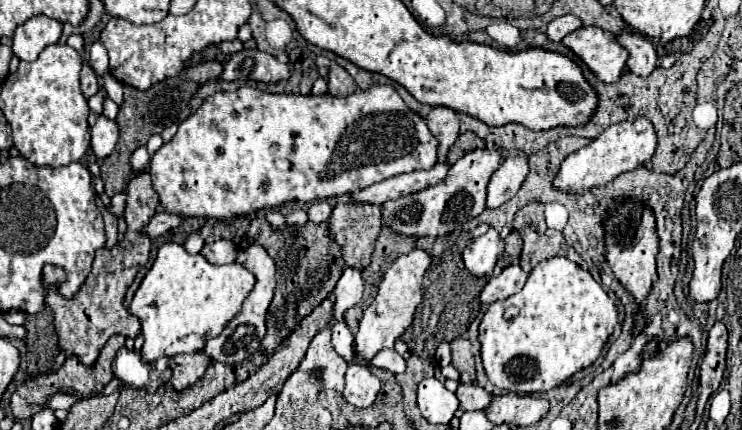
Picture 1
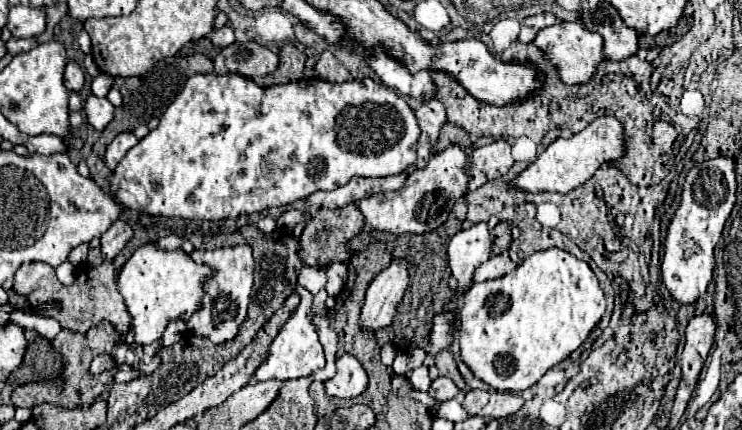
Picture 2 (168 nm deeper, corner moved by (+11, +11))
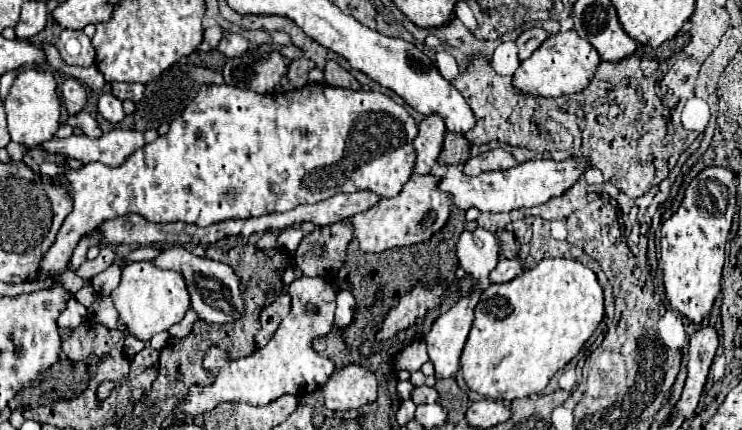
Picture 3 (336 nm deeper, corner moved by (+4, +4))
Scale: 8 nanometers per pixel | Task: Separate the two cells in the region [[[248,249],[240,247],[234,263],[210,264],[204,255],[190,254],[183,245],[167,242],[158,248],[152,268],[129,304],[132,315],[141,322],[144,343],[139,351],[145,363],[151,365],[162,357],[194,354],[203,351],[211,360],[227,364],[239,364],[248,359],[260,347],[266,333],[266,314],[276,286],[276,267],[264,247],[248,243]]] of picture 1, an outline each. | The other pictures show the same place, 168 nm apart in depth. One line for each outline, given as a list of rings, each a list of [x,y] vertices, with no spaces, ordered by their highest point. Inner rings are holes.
[[[167,242],[158,248],[152,268],[146,273],[142,283],[134,293],[129,304],[132,315],[141,322],[144,343],[139,351],[145,363],[151,365],[162,357],[173,357],[181,354],[194,354],[204,350],[205,339],[217,336],[224,329],[225,323],[240,311],[241,303],[254,288],[256,279],[253,273],[241,267],[239,263],[229,265],[210,264],[204,255],[190,254],[183,245]]]
[[[248,243],[248,249],[240,247],[235,262],[253,273],[256,279],[254,288],[248,292],[248,296],[241,303],[240,311],[225,323],[224,329],[219,335],[205,339],[204,354],[211,360],[221,361],[227,364],[239,364],[248,359],[260,347],[260,342],[266,333],[266,314],[276,286],[276,267],[272,257],[268,255],[264,247],[258,244]]]

